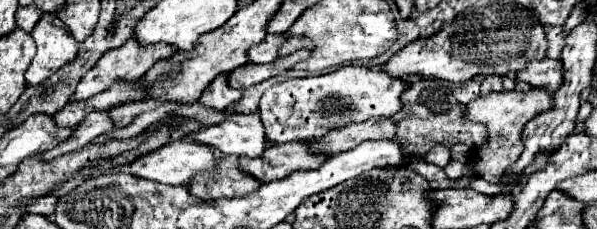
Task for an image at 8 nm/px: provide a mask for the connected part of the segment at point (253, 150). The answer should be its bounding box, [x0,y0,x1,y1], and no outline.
[188,113,268,157]

